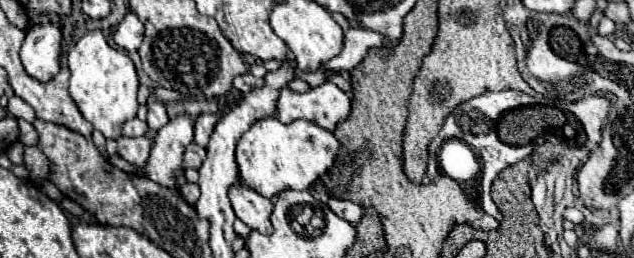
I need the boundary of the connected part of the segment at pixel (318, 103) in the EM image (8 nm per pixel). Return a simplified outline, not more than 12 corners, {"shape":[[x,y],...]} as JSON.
{"shape":[[329,80],[307,92],[283,88],[277,118],[305,118],[331,132],[351,98]]}

